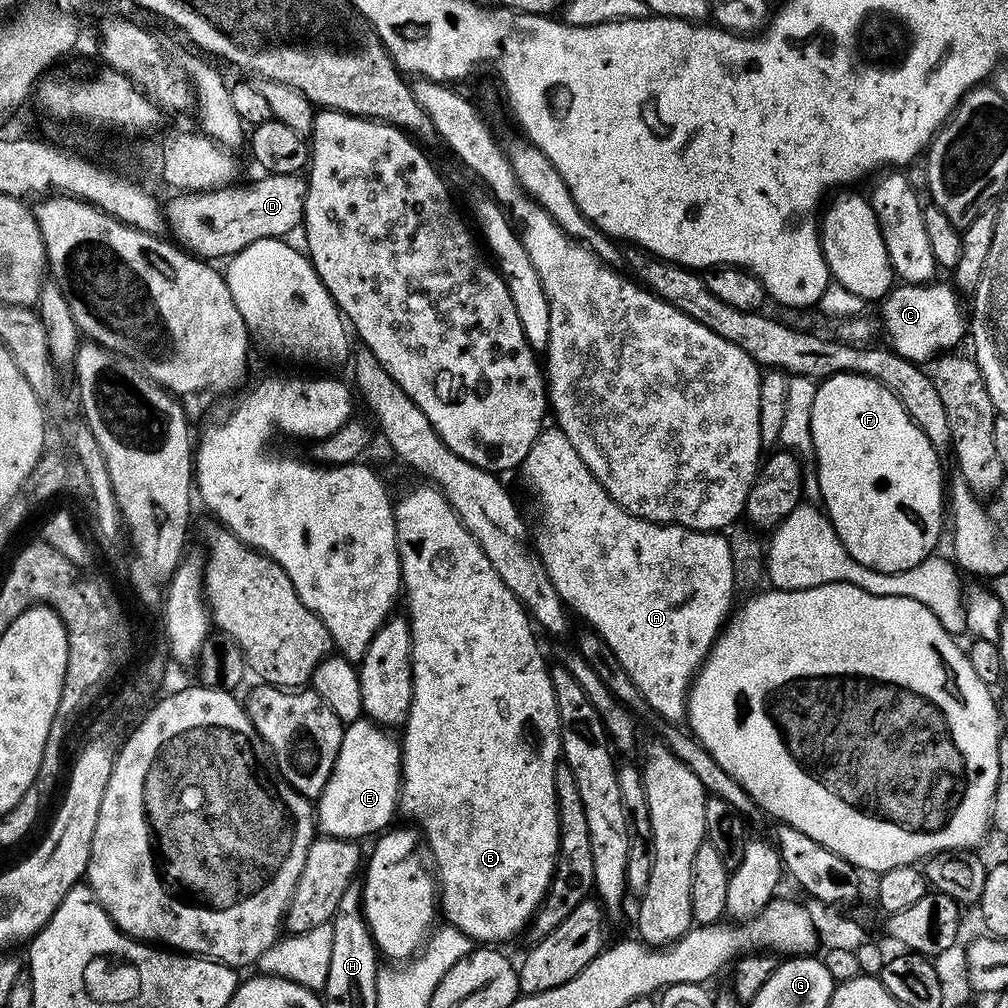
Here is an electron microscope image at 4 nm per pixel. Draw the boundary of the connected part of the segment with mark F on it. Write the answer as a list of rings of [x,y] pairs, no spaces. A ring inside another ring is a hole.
[[[844,372],[821,379],[816,385],[814,410],[810,410],[810,430],[812,431],[812,452],[814,457],[816,456],[814,471],[816,480],[820,483],[819,499],[824,500],[823,511],[834,526],[836,536],[842,538],[842,546],[846,546],[846,550],[854,559],[862,562],[862,566],[870,566],[879,572],[901,572],[910,570],[910,566],[918,566],[918,562],[922,562],[937,551],[936,543],[940,540],[940,527],[946,524],[946,472],[944,476],[943,470],[940,469],[942,460],[935,453],[929,438],[912,420],[902,402],[887,386],[880,384],[874,377],[860,376],[858,373]]]

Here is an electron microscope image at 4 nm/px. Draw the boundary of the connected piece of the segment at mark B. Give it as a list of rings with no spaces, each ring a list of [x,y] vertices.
[[[424,482],[421,488],[416,488],[413,492],[405,494],[401,500],[397,499],[394,504],[396,513],[396,545],[398,546],[398,558],[400,559],[400,578],[402,581],[403,599],[408,599],[408,612],[406,611],[406,619],[410,630],[412,631],[412,685],[414,686],[414,694],[412,695],[412,705],[408,711],[408,718],[402,725],[402,755],[400,758],[400,802],[398,805],[399,815],[402,817],[409,816],[412,821],[418,825],[419,831],[422,833],[423,839],[426,841],[426,848],[432,851],[431,863],[434,865],[434,879],[438,885],[438,908],[445,916],[447,923],[456,927],[464,935],[468,935],[473,942],[479,942],[484,946],[499,945],[499,940],[508,940],[511,936],[516,936],[527,929],[528,924],[532,921],[533,914],[539,910],[544,902],[544,895],[548,893],[548,887],[552,881],[553,874],[556,873],[556,855],[560,849],[560,823],[558,822],[558,806],[556,805],[556,791],[554,790],[554,774],[556,773],[556,765],[561,759],[560,750],[560,719],[558,718],[558,702],[554,702],[554,686],[550,682],[550,664],[544,661],[544,652],[540,649],[540,644],[536,641],[537,629],[534,627],[533,621],[530,619],[527,608],[521,604],[520,600],[508,589],[506,582],[502,582],[502,578],[498,578],[498,570],[494,570],[494,566],[490,566],[490,558],[486,558],[486,554],[482,554],[482,546],[470,534],[470,530],[466,530],[466,526],[462,526],[462,522],[458,518],[458,514],[450,506],[450,502],[440,493],[435,486]]]

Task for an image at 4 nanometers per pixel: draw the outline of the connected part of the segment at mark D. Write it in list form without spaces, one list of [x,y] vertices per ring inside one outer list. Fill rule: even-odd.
[[[280,171],[261,177],[245,188],[229,186],[212,188],[208,192],[181,191],[173,195],[176,197],[163,205],[167,231],[176,235],[177,245],[208,262],[216,262],[219,256],[236,256],[250,246],[250,242],[287,237],[287,232],[301,227],[308,181],[303,175],[282,174]]]

